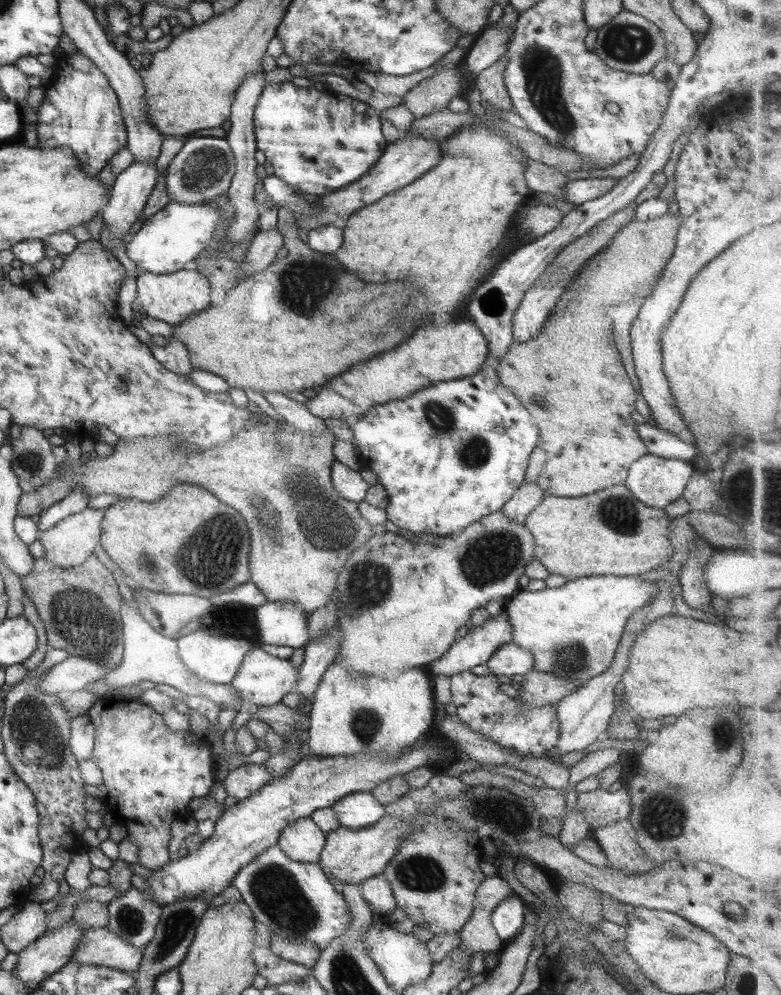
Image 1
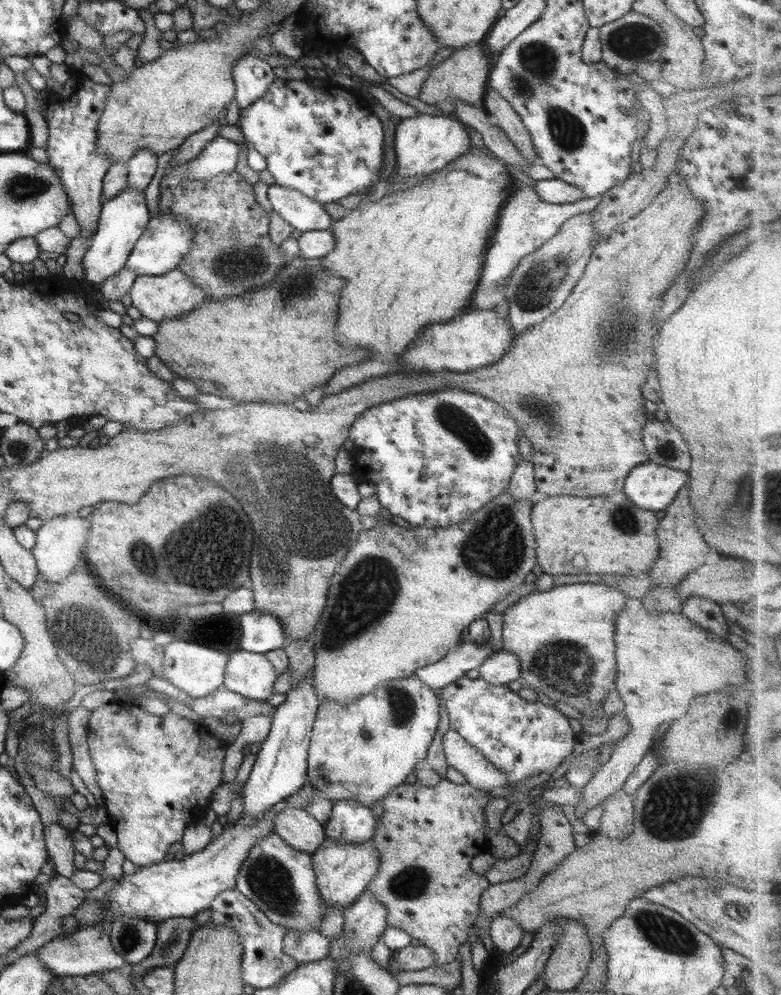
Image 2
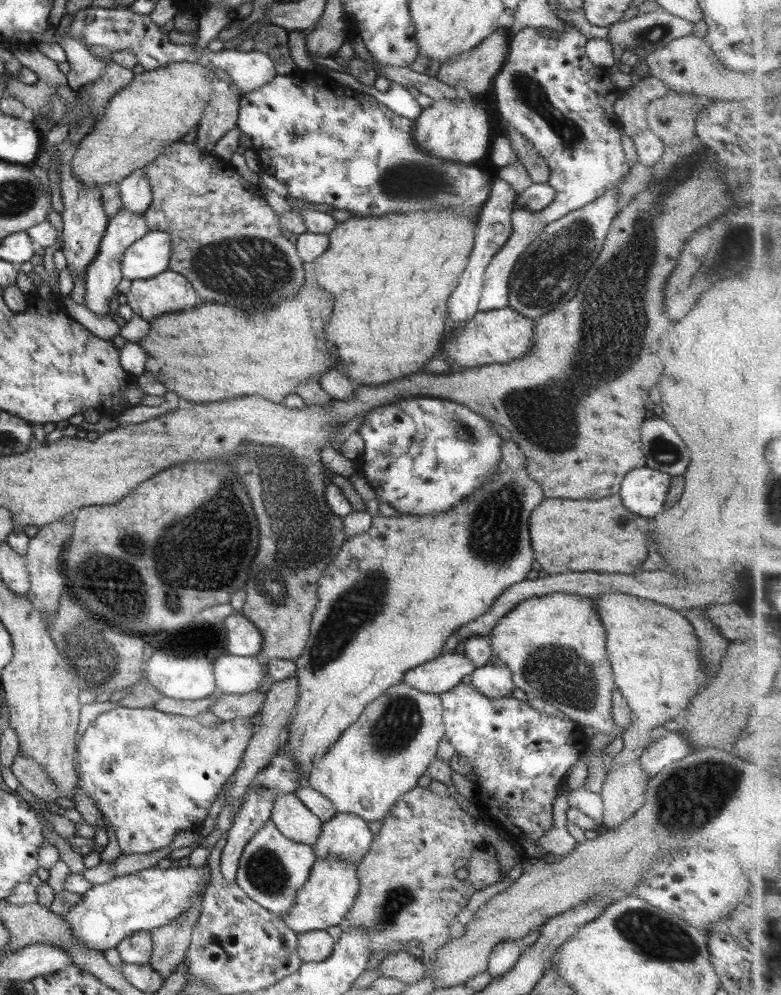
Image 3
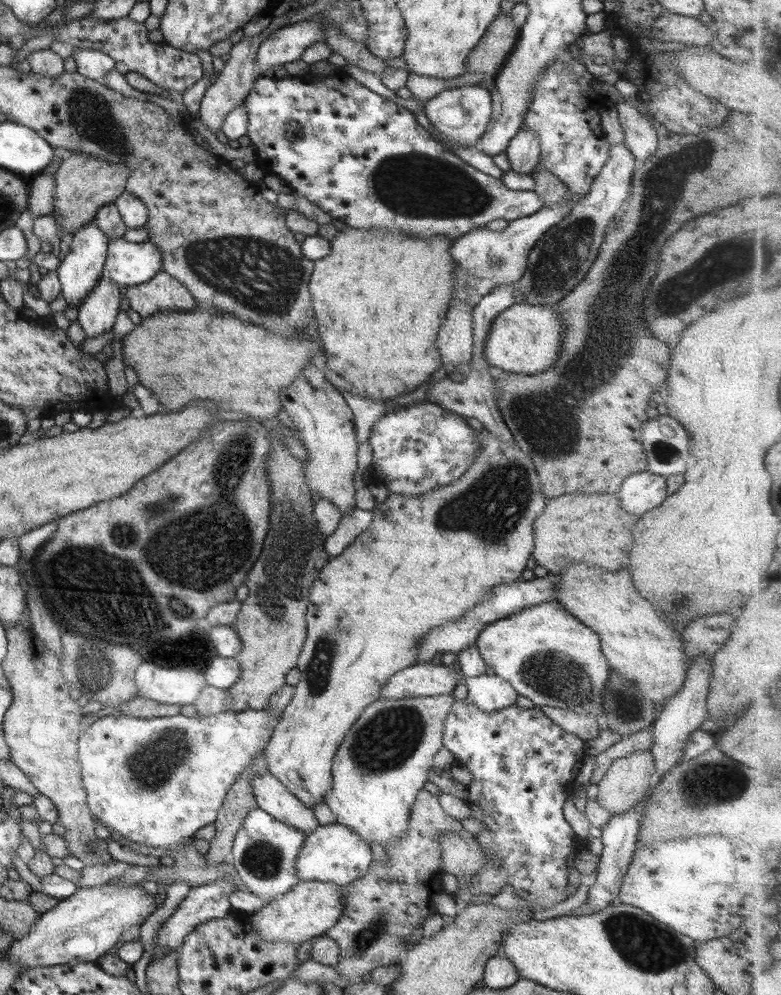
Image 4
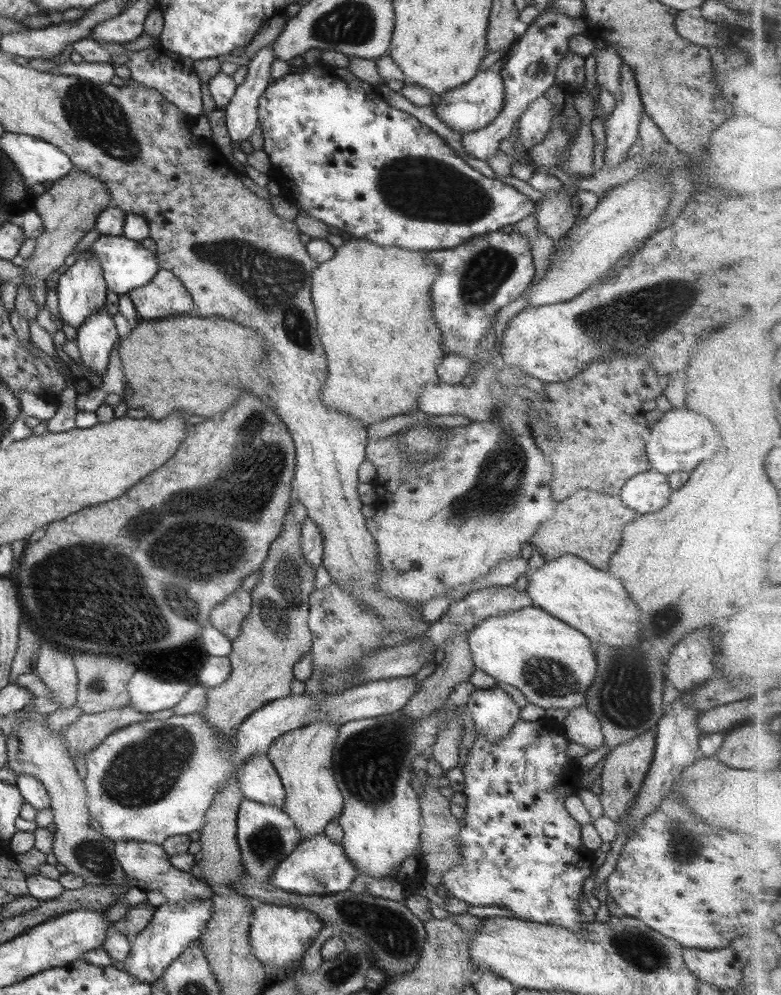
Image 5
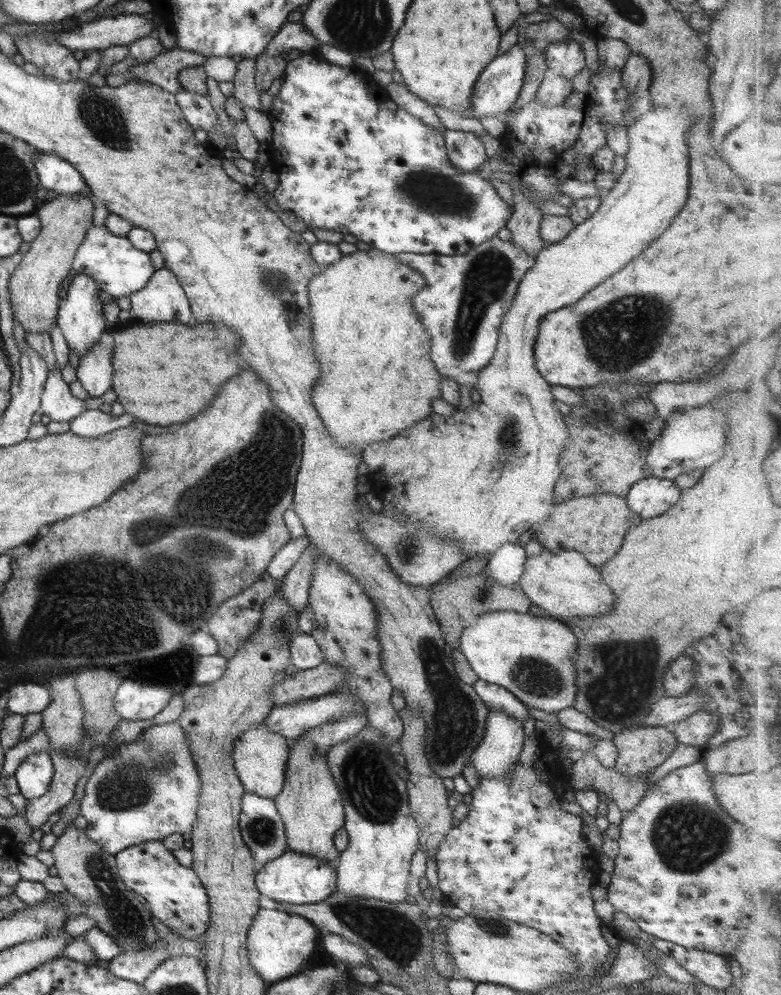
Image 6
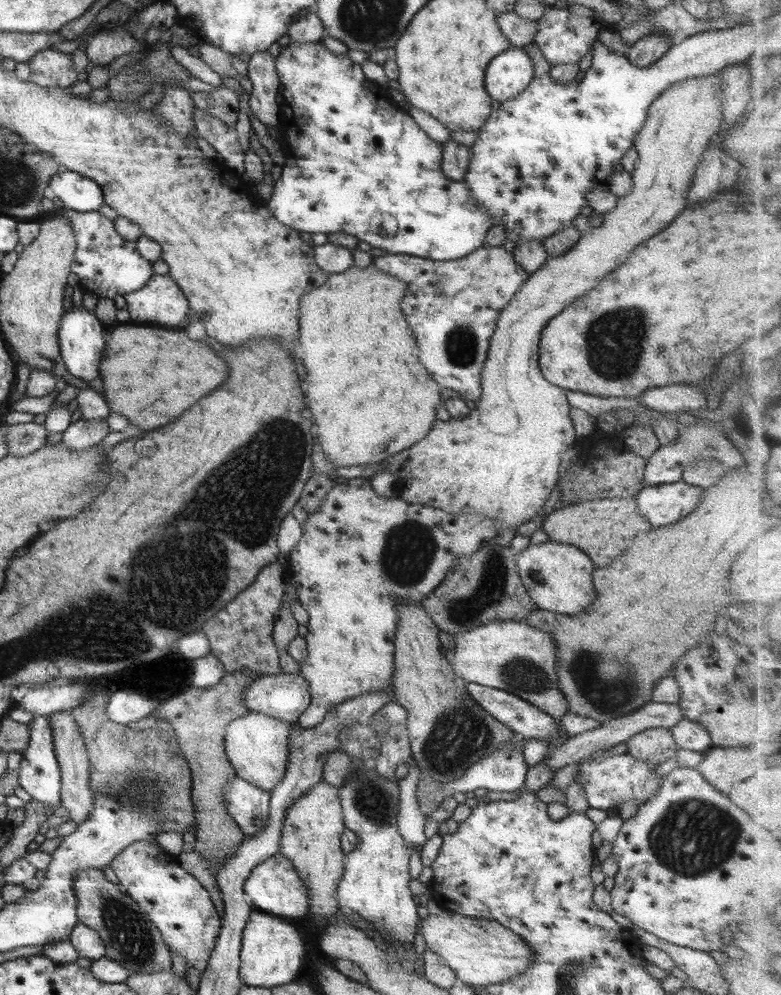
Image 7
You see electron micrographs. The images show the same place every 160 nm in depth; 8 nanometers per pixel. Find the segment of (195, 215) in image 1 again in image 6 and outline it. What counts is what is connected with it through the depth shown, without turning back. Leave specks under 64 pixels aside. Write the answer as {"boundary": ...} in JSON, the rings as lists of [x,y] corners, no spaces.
{"boundary":[[[94,225],[86,231],[85,239],[76,251],[73,269],[78,273],[89,274],[98,283],[100,290],[108,292],[114,299],[142,290],[155,273],[147,252],[132,246],[126,237],[112,234],[106,226]]]}

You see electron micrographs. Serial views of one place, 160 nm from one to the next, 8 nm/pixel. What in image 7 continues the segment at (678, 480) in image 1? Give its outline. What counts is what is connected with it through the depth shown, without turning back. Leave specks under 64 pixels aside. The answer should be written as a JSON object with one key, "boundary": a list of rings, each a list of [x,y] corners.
{"boundary":[[[682,480],[669,485],[643,486],[634,497],[636,509],[652,526],[666,526],[694,512],[702,500],[702,491]]]}

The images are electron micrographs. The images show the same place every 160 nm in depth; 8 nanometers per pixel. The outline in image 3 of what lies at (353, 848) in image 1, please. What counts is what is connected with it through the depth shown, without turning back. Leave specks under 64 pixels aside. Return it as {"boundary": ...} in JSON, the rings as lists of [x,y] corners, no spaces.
{"boundary":[[[317,858],[307,881],[296,893],[294,906],[290,907],[286,915],[282,915],[282,922],[296,934],[314,930],[326,931],[329,927],[340,925],[351,912],[360,887],[356,863],[342,859]]]}

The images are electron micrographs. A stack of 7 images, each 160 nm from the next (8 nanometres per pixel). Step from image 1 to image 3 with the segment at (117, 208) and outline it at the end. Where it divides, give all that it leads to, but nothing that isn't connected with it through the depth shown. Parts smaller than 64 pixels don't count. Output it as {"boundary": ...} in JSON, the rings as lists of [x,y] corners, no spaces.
{"boundary":[[[122,207],[114,216],[108,219],[106,234],[99,244],[98,254],[85,270],[86,295],[83,302],[92,312],[102,315],[112,315],[109,307],[110,299],[118,295],[117,286],[123,279],[121,260],[123,254],[144,235],[149,229],[143,214],[132,212]]]}

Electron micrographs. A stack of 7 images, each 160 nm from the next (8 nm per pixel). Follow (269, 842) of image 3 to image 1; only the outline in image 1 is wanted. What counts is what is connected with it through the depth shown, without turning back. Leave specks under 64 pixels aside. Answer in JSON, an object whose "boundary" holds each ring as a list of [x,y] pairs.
{"boundary":[[[277,844],[243,866],[232,885],[241,892],[254,919],[268,926],[272,934],[292,941],[310,941],[320,953],[346,933],[346,927],[352,921],[344,895],[334,888],[324,869],[318,863],[296,862],[288,858]]]}

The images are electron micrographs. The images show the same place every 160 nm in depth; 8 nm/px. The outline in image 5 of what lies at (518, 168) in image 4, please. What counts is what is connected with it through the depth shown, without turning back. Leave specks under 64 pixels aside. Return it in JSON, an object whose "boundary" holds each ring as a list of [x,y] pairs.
{"boundary":[[[544,94],[531,102],[530,106],[520,115],[517,122],[517,132],[519,132],[517,137],[526,152],[544,140],[551,130],[552,119],[556,113],[553,102],[546,99],[546,94]]]}

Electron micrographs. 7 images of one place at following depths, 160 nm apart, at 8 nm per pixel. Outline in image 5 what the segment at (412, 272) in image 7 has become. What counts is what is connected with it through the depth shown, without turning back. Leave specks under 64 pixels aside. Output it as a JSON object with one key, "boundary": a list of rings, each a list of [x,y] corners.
{"boundary":[[[495,231],[494,233],[482,234],[477,237],[469,238],[468,241],[463,242],[461,245],[454,247],[453,249],[442,249],[442,250],[433,250],[427,251],[427,257],[435,262],[436,265],[440,268],[440,273],[433,282],[431,286],[431,305],[433,306],[433,313],[435,319],[438,321],[439,328],[442,332],[441,343],[446,353],[458,353],[460,356],[469,358],[471,362],[476,362],[476,353],[477,346],[479,342],[485,337],[485,334],[489,331],[491,320],[496,317],[498,311],[513,300],[516,300],[524,290],[526,290],[527,286],[532,282],[532,278],[535,277],[536,269],[535,264],[533,263],[533,256],[531,251],[531,244],[529,242],[529,238],[527,236],[522,235],[518,232],[510,232],[510,234],[505,234],[504,232]]]}

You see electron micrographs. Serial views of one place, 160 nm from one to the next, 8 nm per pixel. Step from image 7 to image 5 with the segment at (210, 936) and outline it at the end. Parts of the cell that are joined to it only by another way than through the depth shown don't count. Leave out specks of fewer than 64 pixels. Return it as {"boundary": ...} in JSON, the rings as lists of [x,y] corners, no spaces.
{"boundary":[[[113,841],[113,849],[119,865],[126,875],[135,880],[135,886],[145,892],[149,890],[161,890],[166,896],[165,903],[186,902],[188,899],[210,899],[215,892],[206,882],[196,878],[193,873],[176,869],[168,861],[169,856],[162,845],[136,841]]]}

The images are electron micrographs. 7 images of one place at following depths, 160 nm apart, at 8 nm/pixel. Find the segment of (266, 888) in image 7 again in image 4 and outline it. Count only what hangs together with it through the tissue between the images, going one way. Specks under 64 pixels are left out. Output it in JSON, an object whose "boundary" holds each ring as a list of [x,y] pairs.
{"boundary":[[[336,822],[326,826],[319,824],[308,834],[295,863],[299,882],[320,881],[346,887],[353,880],[362,878],[372,862],[372,851],[366,840],[347,826]]]}

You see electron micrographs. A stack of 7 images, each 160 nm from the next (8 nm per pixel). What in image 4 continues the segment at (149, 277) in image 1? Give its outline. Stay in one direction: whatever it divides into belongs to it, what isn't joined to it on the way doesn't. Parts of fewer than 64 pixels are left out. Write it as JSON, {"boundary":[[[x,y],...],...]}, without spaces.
{"boundary":[[[157,272],[148,282],[127,286],[126,298],[130,308],[145,319],[168,310],[192,310],[196,300],[190,290],[167,272]]]}

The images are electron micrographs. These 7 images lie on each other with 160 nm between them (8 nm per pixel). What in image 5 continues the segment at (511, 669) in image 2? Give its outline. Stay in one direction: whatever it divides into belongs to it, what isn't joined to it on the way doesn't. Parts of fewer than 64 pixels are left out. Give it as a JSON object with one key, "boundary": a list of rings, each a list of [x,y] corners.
{"boundary":[[[474,687],[467,706],[475,726],[489,743],[499,741],[520,719],[521,708],[501,687]]]}

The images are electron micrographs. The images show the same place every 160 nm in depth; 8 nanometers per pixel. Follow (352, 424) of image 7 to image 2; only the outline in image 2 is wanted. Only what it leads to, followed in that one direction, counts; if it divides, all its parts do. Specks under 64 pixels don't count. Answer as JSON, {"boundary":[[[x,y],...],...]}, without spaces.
{"boundary":[[[472,147],[468,152],[450,161],[444,168],[422,177],[417,185],[383,196],[380,200],[368,203],[362,210],[355,209],[349,216],[344,216],[340,220],[334,221],[331,232],[335,238],[336,246],[334,250],[330,251],[330,254],[323,257],[323,265],[330,274],[340,276],[340,278],[346,280],[346,286],[342,288],[342,294],[340,294],[340,316],[338,316],[338,324],[336,324],[338,342],[342,342],[344,346],[364,346],[364,348],[372,350],[374,354],[378,354],[378,358],[394,361],[394,358],[400,357],[406,346],[416,338],[416,334],[422,330],[424,324],[449,321],[464,306],[467,306],[467,300],[471,298],[471,294],[477,289],[483,269],[484,256],[481,254],[485,255],[483,250],[491,242],[490,235],[492,235],[494,227],[497,227],[501,210],[508,197],[511,196],[515,181],[516,179],[508,171],[506,164],[500,161],[500,158],[496,155],[494,156],[492,151],[486,152],[482,148]]]}

